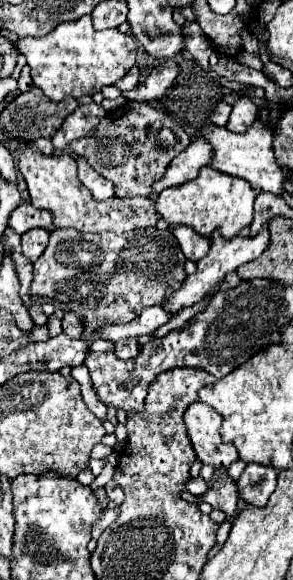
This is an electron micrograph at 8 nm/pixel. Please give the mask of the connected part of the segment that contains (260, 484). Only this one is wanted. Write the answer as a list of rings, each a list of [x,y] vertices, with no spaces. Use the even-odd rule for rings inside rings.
[[[251,463],[245,467],[245,471],[237,481],[239,495],[245,503],[261,507],[269,501],[269,495],[275,491],[275,481],[277,481],[277,471],[273,467]]]

